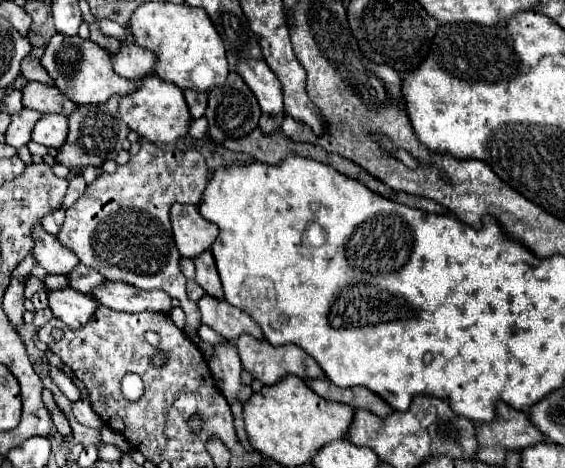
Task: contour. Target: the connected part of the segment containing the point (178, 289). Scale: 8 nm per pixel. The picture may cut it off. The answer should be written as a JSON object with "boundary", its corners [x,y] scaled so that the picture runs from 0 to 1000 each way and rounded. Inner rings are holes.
{"boundary":[[[255,303],[255,308],[248,312],[248,325],[244,325],[241,333],[234,333],[234,338],[227,342],[227,350],[209,355],[202,372],[181,368],[163,393],[152,397],[152,410],[135,427],[131,440],[124,440],[124,444],[117,449],[113,479],[106,483],[106,496],[99,500],[99,509],[103,509],[120,534],[127,534],[127,538],[138,547],[138,556],[142,556],[145,564],[166,573],[170,581],[177,581],[177,585],[181,585],[184,594],[191,594],[191,598],[216,598],[216,603],[227,603],[227,607],[234,607],[234,611],[241,611],[241,615],[251,615],[251,620],[290,620],[290,624],[297,624],[304,637],[315,637],[315,641],[319,641],[319,654],[322,654],[322,662],[326,662],[326,671],[329,671],[329,688],[333,688],[333,692],[329,692],[329,714],[333,714],[333,718],[343,718],[343,714],[350,709],[354,692],[358,692],[358,688],[354,688],[354,662],[350,662],[350,650],[336,645],[336,637],[329,632],[329,594],[326,594],[326,585],[322,585],[322,577],[319,577],[319,568],[315,568],[319,538],[312,534],[312,521],[308,521],[308,509],[304,509],[297,453],[301,453],[301,440],[304,440],[308,432],[319,432],[319,436],[350,436],[354,423],[358,423],[358,410],[361,410],[365,393],[368,393],[368,363],[365,363],[365,346],[361,346],[361,338],[358,338],[358,329],[354,329],[350,321],[287,321],[287,316],[276,312],[276,308]]]}

